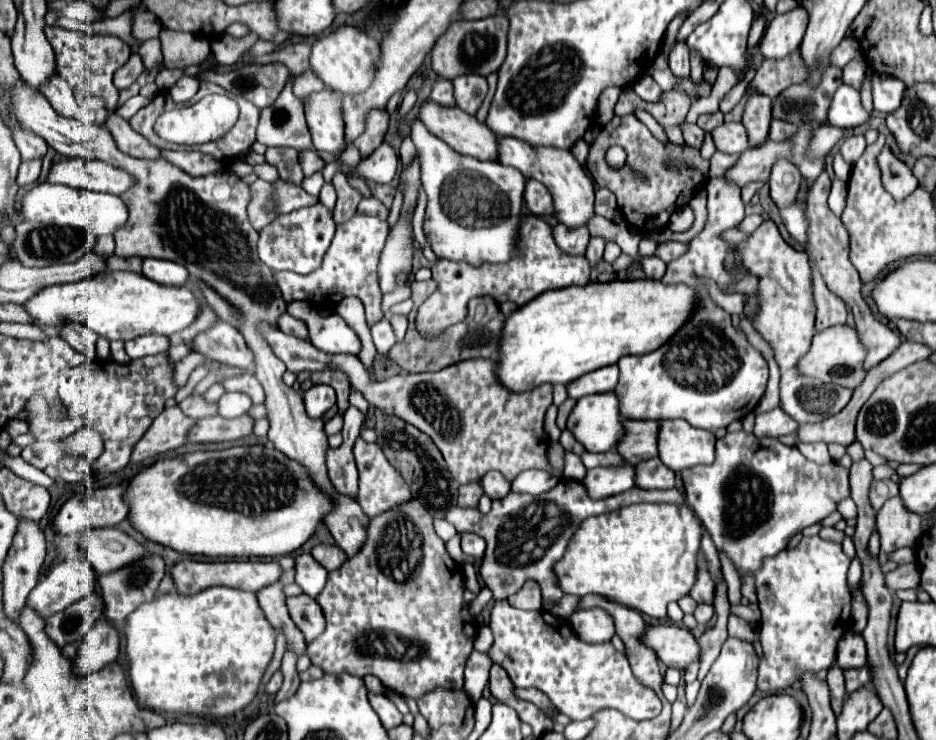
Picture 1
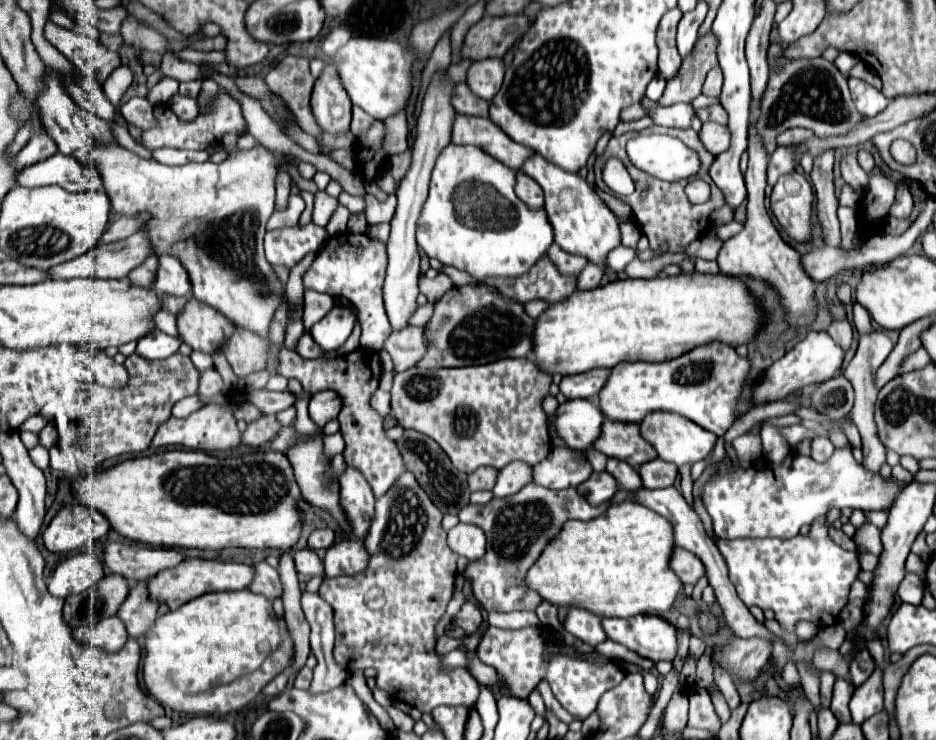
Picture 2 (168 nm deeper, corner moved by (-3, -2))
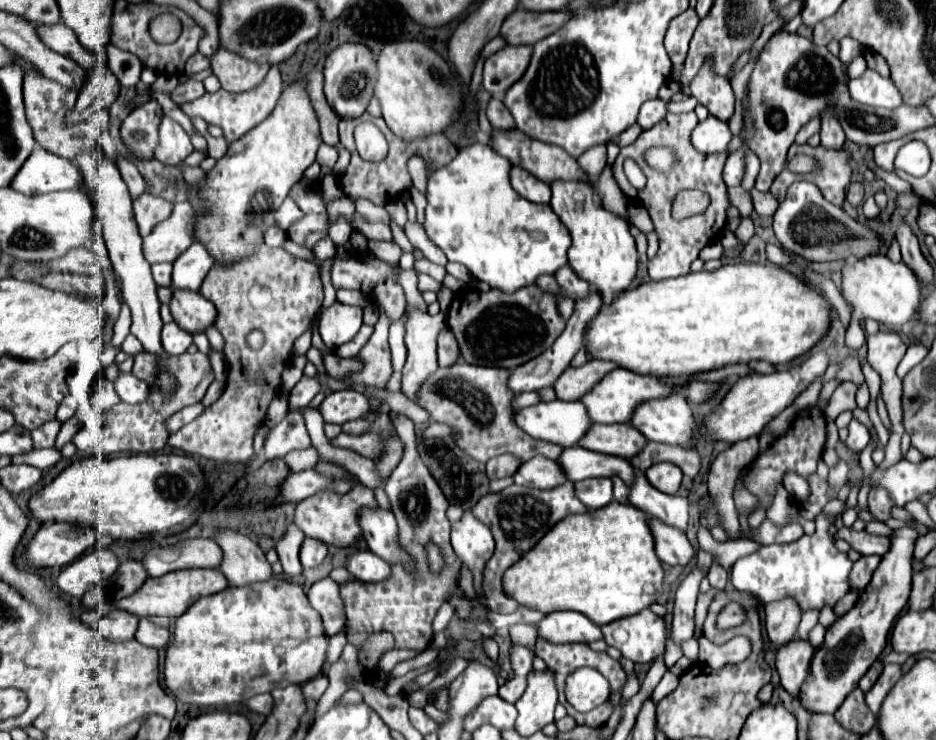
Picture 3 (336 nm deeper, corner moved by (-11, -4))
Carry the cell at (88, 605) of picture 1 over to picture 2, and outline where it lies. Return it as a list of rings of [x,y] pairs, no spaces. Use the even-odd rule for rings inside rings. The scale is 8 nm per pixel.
[[[106,575],[96,587],[88,589],[80,595],[70,595],[66,599],[66,603],[64,603],[64,621],[70,629],[92,627],[92,625],[96,625],[96,621],[100,621],[100,615],[102,615],[102,619],[116,615],[118,607],[124,603],[126,595],[128,595],[128,581],[120,575]]]

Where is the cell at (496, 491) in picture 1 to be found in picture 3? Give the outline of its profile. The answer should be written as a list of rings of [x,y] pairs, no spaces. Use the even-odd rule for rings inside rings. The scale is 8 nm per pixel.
[[[532,457],[532,461],[524,461],[514,475],[514,483],[534,489],[554,489],[564,481],[568,481],[564,469],[548,457]]]

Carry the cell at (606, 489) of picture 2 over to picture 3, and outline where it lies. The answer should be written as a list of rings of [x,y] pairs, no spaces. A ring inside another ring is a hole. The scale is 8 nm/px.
[[[584,479],[574,483],[576,497],[588,509],[600,509],[612,501],[612,481],[610,479]]]

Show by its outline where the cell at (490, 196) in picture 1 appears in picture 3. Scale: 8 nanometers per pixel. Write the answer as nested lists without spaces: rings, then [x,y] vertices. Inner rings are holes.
[[[472,143],[470,147],[460,149],[460,153],[458,153],[446,167],[438,169],[438,171],[428,179],[428,207],[426,207],[426,223],[424,223],[424,229],[426,229],[428,237],[446,253],[446,257],[448,257],[450,261],[456,261],[456,263],[466,265],[474,279],[486,281],[490,287],[496,287],[496,289],[500,289],[500,291],[504,291],[504,293],[514,293],[514,291],[518,291],[518,289],[522,289],[522,287],[528,287],[528,285],[532,285],[532,283],[534,283],[538,277],[542,277],[542,275],[554,275],[556,269],[562,269],[562,267],[568,263],[566,251],[568,251],[568,245],[570,245],[570,233],[568,233],[568,229],[564,227],[564,223],[556,217],[556,213],[552,213],[552,207],[550,207],[550,205],[536,205],[536,203],[530,203],[528,199],[520,197],[520,193],[516,193],[516,191],[512,189],[510,177],[508,177],[510,167],[512,167],[512,165],[508,163],[506,157],[498,155],[492,147],[488,147],[488,145],[484,145],[484,143]]]

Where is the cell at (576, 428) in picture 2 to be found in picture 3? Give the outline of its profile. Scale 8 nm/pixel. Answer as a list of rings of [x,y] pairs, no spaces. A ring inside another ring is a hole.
[[[548,401],[516,411],[516,427],[534,439],[572,447],[592,425],[586,407],[580,401]]]

